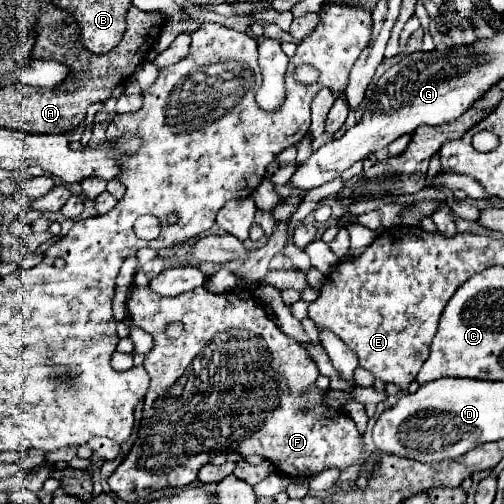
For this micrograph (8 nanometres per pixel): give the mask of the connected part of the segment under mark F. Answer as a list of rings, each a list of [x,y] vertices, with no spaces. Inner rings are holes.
[[[203,286],[173,298],[165,298],[151,288],[135,288],[127,300],[127,310],[133,324],[153,336],[155,348],[145,356],[151,384],[145,394],[137,440],[109,478],[111,490],[121,500],[137,502],[147,496],[147,490],[185,488],[197,480],[199,468],[217,454],[257,454],[273,462],[289,478],[309,478],[327,468],[345,470],[361,458],[363,438],[355,422],[341,410],[327,408],[323,402],[325,390],[315,386],[319,376],[317,364],[265,316],[265,310],[253,298],[235,292],[211,294]],[[173,322],[183,324],[183,334],[175,340],[165,336],[167,326]]]

